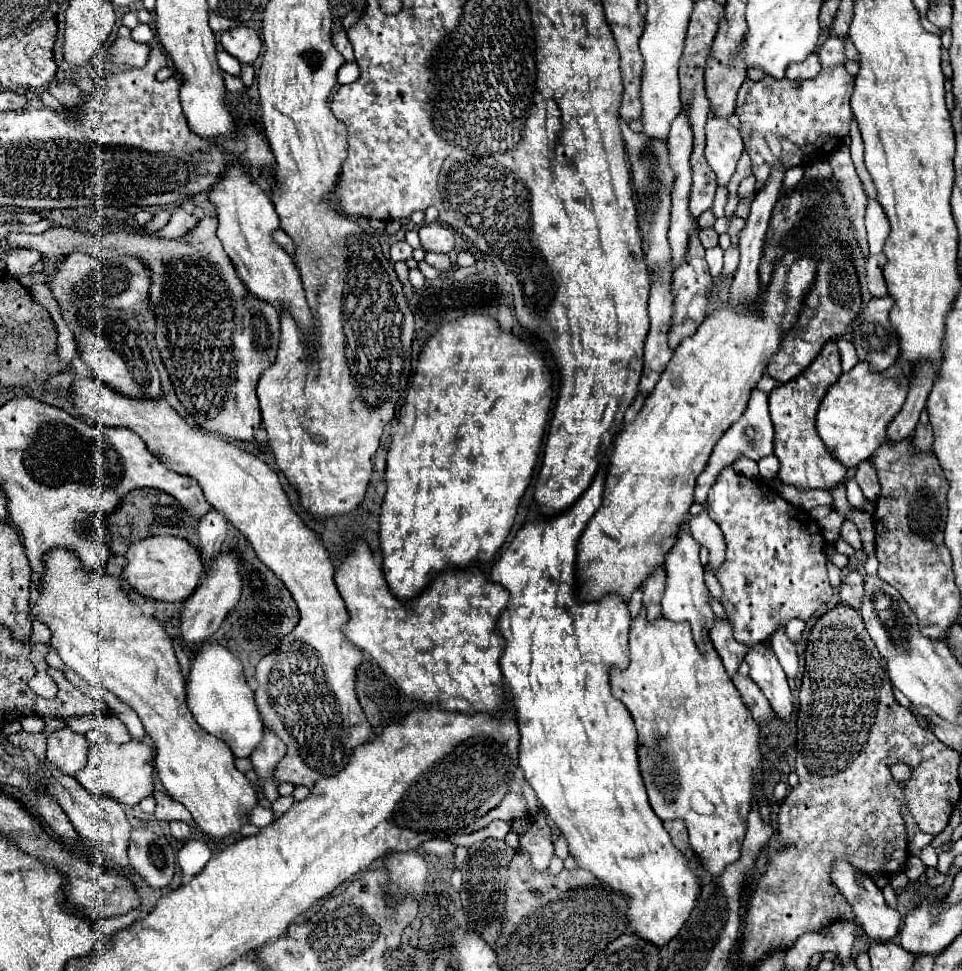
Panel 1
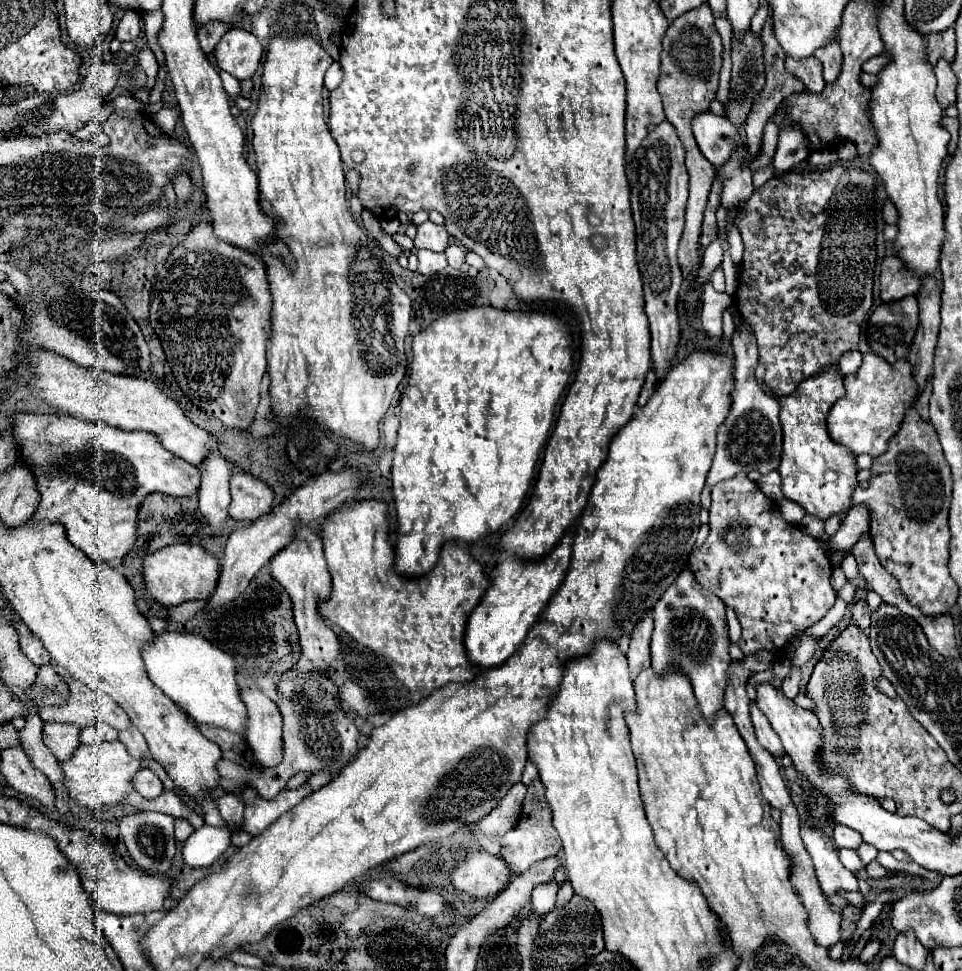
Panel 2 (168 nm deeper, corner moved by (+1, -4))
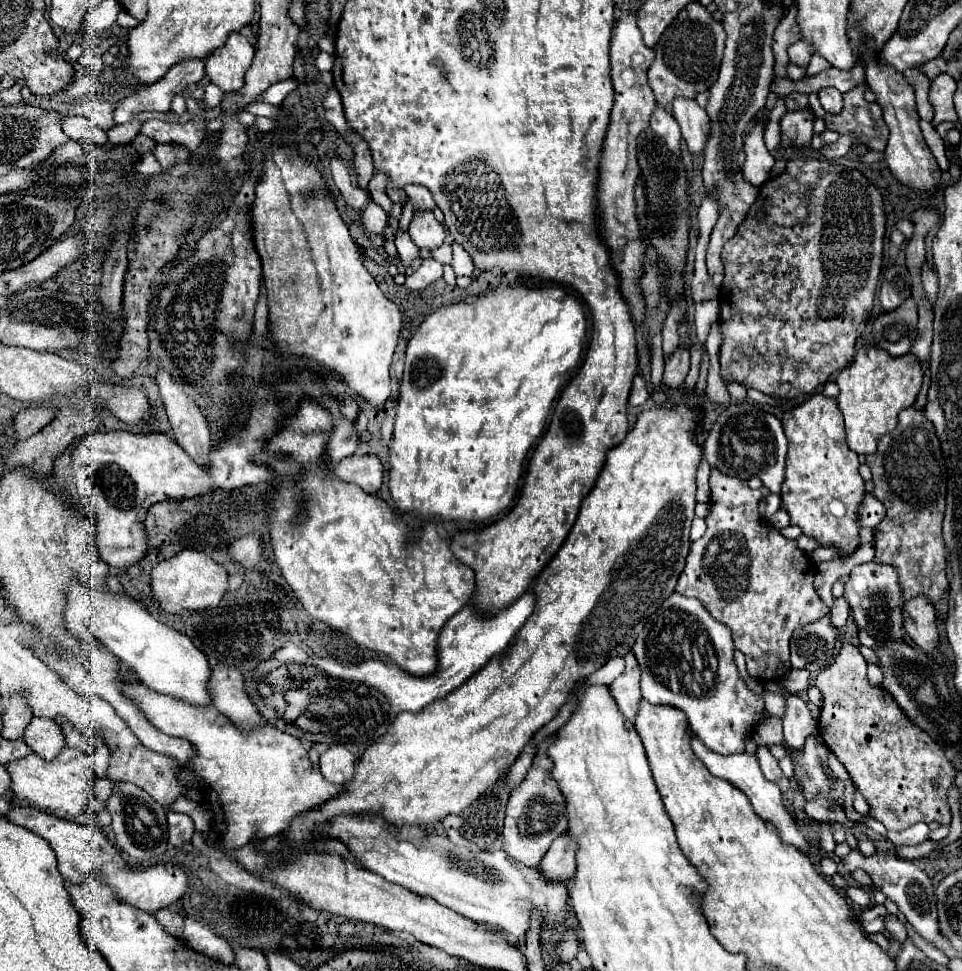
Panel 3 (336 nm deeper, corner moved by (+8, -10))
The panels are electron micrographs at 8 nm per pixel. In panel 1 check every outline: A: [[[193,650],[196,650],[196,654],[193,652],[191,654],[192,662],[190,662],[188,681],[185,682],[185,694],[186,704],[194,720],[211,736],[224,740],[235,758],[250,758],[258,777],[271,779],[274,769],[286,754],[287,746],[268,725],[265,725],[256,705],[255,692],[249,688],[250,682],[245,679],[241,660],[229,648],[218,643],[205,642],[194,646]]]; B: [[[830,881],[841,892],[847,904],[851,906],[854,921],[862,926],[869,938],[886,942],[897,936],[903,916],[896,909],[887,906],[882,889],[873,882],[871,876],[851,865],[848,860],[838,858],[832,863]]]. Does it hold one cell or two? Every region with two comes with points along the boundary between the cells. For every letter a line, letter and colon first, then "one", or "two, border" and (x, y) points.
A: two, border (264, 724), (261, 740), (249, 754), (249, 757)
B: one

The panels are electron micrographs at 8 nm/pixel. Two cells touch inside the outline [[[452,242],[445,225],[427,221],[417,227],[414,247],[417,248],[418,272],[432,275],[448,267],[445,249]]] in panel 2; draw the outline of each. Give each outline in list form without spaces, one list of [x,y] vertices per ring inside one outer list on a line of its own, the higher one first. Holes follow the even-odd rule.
[[[427,221],[417,227],[417,233],[414,239],[414,247],[429,250],[430,252],[445,253],[447,246],[452,242],[447,233],[445,225],[436,225]]]
[[[419,249],[418,256],[418,272],[423,275],[432,275],[443,271],[448,267],[448,261],[445,253],[430,252],[429,250]]]

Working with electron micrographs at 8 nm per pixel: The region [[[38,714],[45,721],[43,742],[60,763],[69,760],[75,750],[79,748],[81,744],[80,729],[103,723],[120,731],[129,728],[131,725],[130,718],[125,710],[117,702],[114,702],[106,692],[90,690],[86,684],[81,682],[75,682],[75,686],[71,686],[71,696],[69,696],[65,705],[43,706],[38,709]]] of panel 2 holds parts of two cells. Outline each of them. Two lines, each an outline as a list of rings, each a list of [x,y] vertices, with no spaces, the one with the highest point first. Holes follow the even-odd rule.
[[[81,682],[71,686],[71,696],[65,705],[43,706],[38,714],[45,723],[74,724],[80,729],[103,723],[120,731],[131,725],[125,710],[106,692],[90,690]]]
[[[45,723],[42,737],[60,763],[69,760],[81,744],[80,728],[74,724]]]

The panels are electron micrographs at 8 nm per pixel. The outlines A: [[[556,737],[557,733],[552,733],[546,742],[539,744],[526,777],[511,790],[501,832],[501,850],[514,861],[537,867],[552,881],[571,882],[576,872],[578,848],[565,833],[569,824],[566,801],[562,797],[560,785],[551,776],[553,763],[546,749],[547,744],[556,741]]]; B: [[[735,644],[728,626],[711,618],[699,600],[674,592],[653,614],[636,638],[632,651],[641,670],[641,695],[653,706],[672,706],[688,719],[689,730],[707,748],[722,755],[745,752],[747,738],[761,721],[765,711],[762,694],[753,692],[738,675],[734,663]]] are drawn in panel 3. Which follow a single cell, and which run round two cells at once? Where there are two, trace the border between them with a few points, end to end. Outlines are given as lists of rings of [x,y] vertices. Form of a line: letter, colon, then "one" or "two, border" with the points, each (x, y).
A: two, border (564, 833), (561, 833), (553, 840), (537, 866)
B: one

